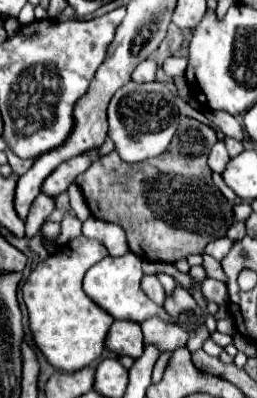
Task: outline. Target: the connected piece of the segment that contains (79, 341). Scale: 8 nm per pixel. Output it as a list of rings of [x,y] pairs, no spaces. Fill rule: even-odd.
[[[80,235],[66,243],[56,255],[40,261],[22,287],[34,345],[56,369],[78,371],[92,365],[104,351],[104,339],[114,319],[82,291],[82,275],[106,255],[108,249],[100,241]]]

